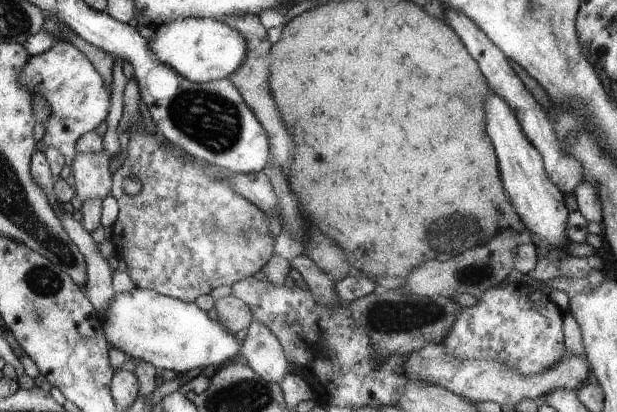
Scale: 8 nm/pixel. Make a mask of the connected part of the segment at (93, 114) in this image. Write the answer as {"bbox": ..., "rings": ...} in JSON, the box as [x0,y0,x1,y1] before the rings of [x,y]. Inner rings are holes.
{"bbox":[20,40,111,170],"rings":[[[57,40],[54,46],[44,52],[33,56],[26,64],[20,84],[32,93],[33,97],[40,97],[48,101],[50,106],[50,118],[48,118],[42,140],[46,146],[56,148],[64,157],[66,166],[72,170],[78,138],[87,132],[94,131],[98,124],[105,122],[110,112],[111,91],[104,78],[98,74],[92,63],[84,56],[76,46],[70,42]]]}

